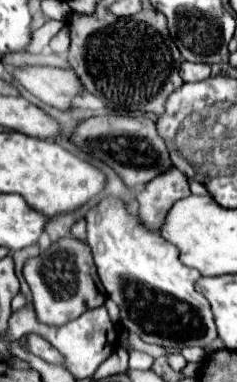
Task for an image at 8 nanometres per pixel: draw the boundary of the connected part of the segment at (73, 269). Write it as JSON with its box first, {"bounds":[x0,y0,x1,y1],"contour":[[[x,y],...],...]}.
{"bounds":[23,237,107,325],"contour":[[[63,237],[55,241],[43,255],[27,259],[23,275],[29,283],[39,321],[47,325],[65,325],[67,321],[77,319],[87,309],[105,305],[107,299],[105,289],[99,283],[89,245],[73,237]]]}

